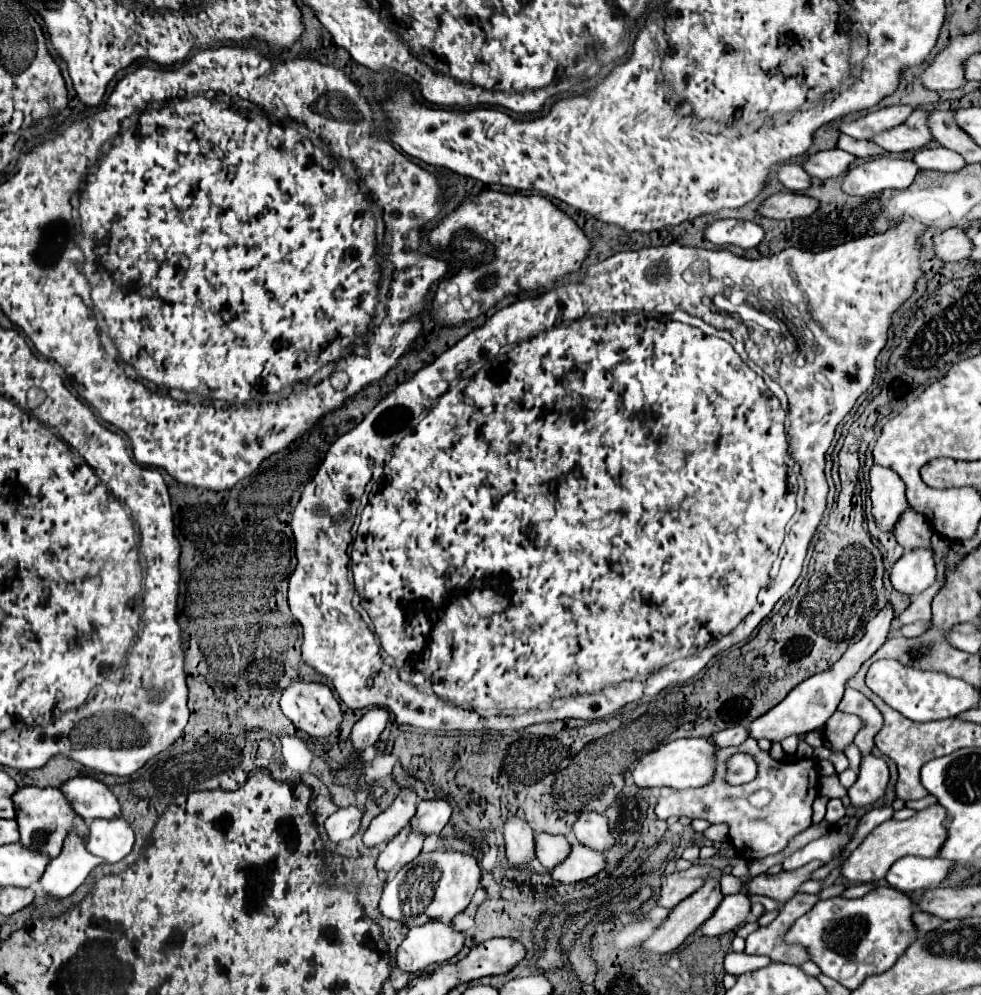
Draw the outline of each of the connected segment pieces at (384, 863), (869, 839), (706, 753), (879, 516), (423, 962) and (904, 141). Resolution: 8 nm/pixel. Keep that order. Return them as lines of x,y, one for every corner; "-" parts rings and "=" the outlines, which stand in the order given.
404,828
404,832
396,836
396,840
390,840
386,844
384,852
376,860
376,868
394,876
402,866
406,866
420,854
422,840
422,836
416,836
416,832
408,832
408,828
=
932,804
920,812
916,812
912,818
908,820
886,820
884,824
880,824
878,828
874,828
864,840
862,844
848,856
848,860
842,864
842,876
846,882
850,884
858,884
858,882
880,882
886,872
890,870
890,866
904,858
904,856
926,856
926,858
934,858
946,838
948,838
948,828
946,828
946,820
948,820
948,812
940,806
940,804
=
682,738
658,746
650,754
646,754
634,766
634,782
642,788
670,786
676,790
684,790
684,788
698,788
710,784
714,772
716,772
716,744
712,744
706,738
=
872,466
870,470
870,498
872,516
882,532
892,532
894,524
900,520
902,512
908,508
904,496
904,482
890,468
=
428,922
410,928
396,952
396,966
402,972
424,972
454,958
464,946
464,934
456,932
452,924
=
914,110
912,116
900,124
900,128
892,128
888,132
882,132
880,136
874,136
872,142
882,146
888,152
908,152
908,150
920,150
928,146
934,138
928,126
930,114
924,110

